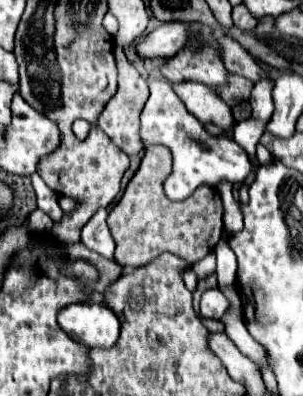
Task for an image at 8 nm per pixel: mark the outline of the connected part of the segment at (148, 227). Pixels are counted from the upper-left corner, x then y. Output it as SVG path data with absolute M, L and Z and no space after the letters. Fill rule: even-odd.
M148 147L140 169L128 183L120 203L108 215L108 227L116 241L114 259L122 267L142 267L162 253L174 253L186 263L204 259L220 241L224 223L224 207L216 189L200 187L186 201L170 201L164 195L162 183L172 171L172 155L166 147Z

